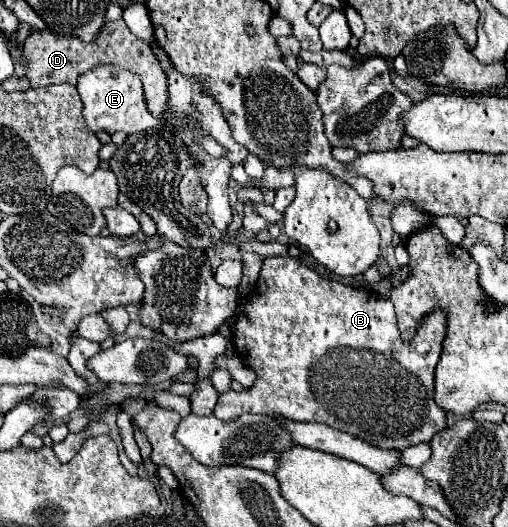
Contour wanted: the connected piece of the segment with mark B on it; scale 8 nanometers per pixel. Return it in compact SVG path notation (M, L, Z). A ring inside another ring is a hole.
M288 254L282 256L268 256L262 262L260 268L260 276L256 282L256 292L252 290L248 300L242 304L244 308L236 314L236 322L234 322L234 350L236 356L240 356L244 360L246 366L250 366L256 372L256 384L246 390L246 392L226 392L220 396L216 408L214 408L214 416L220 420L234 420L246 412L254 412L254 414L282 414L290 420L298 420L298 422L322 422L328 424L340 432L352 434L354 438L360 438L376 448L388 448L388 450L402 450L414 444L422 444L428 442L430 436L434 436L436 432L446 428L446 412L442 408L438 408L434 404L434 370L436 364L440 360L442 354L442 342L446 338L446 322L448 322L448 312L444 308L432 310L424 316L422 324L418 324L416 334L410 342L404 342L400 338L400 330L396 324L396 314L394 314L394 306L390 300L380 298L376 292L372 290L358 290L358 288L350 288L346 284L340 284L336 280L326 280L320 274L316 274L312 268L308 268L306 264L302 264L298 258L292 258Z

